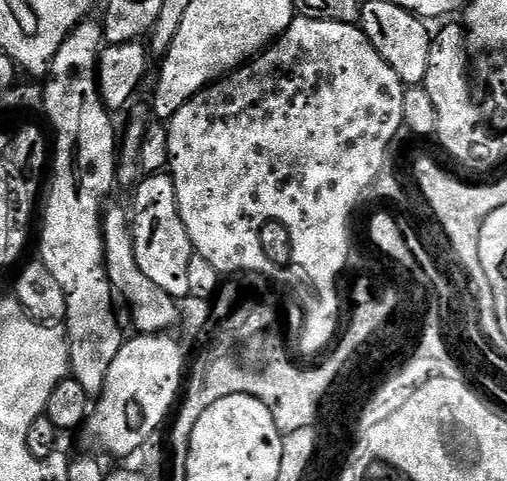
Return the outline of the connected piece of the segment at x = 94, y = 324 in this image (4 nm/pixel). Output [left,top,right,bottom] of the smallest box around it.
[38,21,124,397]

